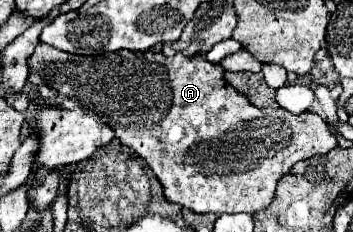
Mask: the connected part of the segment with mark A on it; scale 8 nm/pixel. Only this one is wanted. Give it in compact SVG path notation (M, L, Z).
M39 44L29 58L29 68L41 72L49 86L59 94L95 110L103 122L115 130L121 144L133 148L149 164L163 184L165 198L199 214L255 214L273 200L279 178L287 174L293 164L337 148L337 138L329 132L329 126L321 116L311 112L295 116L283 108L253 106L245 94L227 84L223 78L225 70L219 64L207 62L201 54L195 58L183 54L165 58L161 52L153 50L119 50L101 56L77 56Z

